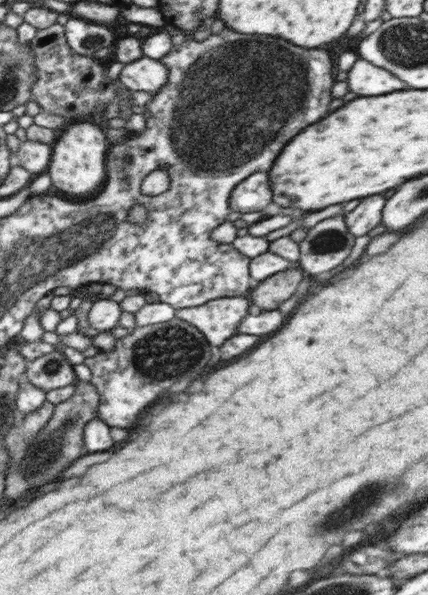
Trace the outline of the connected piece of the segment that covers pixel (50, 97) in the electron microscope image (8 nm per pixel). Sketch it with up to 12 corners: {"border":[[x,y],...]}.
{"border":[[62,25],[37,30],[31,97],[43,112],[86,117],[119,103],[103,64],[75,54]]}

